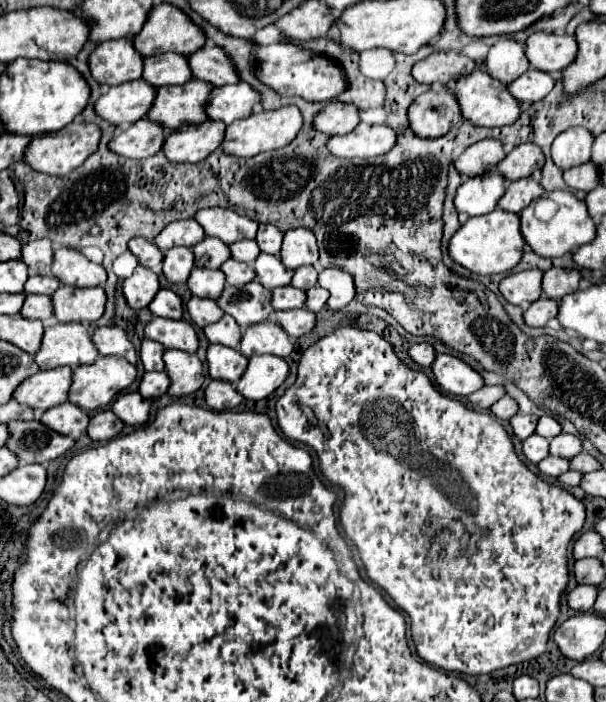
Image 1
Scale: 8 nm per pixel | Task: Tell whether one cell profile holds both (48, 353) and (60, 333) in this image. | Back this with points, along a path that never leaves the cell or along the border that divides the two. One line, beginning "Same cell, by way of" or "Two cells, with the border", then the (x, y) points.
Same cell, by way of (51, 344)

